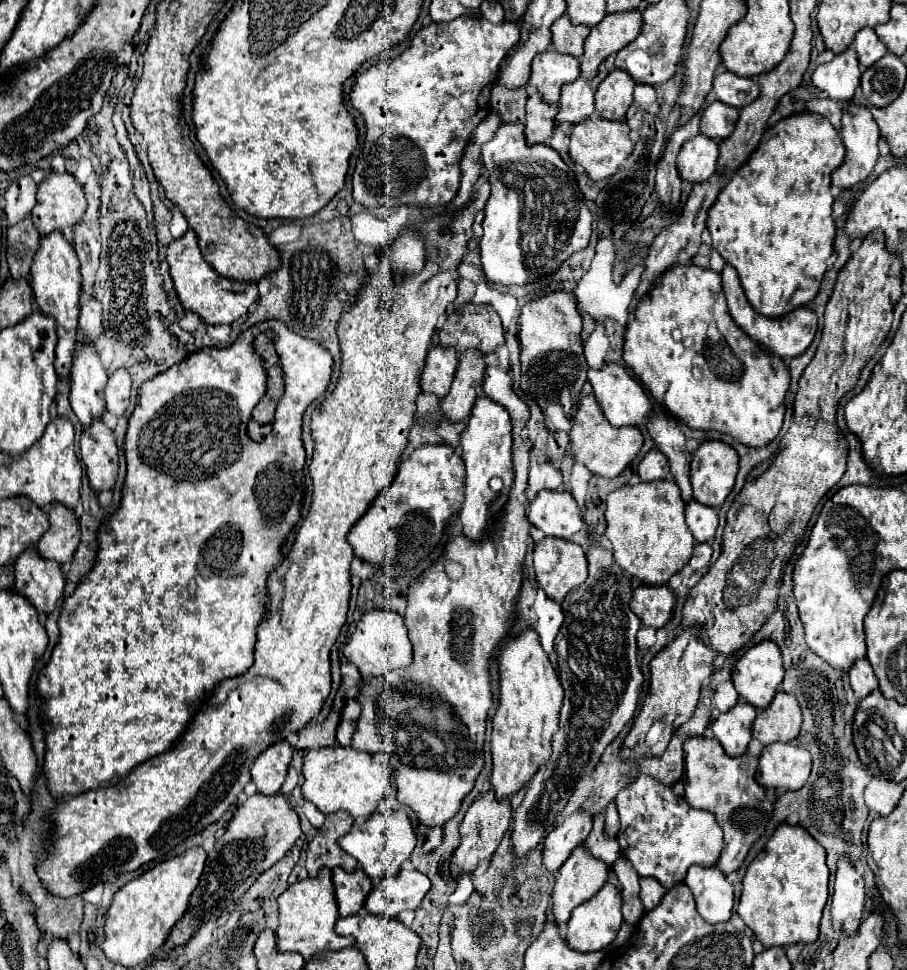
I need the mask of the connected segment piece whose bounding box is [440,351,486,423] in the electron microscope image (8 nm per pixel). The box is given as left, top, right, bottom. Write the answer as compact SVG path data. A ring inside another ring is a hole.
M466 351L458 357L458 369L450 391L440 401L440 409L450 423L464 421L476 399L476 385L484 379L484 361L478 351Z

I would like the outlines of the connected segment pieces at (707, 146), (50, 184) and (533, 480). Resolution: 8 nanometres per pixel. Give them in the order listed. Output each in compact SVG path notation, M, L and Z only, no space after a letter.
M696 135L686 141L676 159L678 173L688 183L704 183L716 171L718 161L718 143L710 143L710 139L702 139Z
M50 171L38 185L38 207L52 207L52 223L56 223L56 229L68 231L66 227L72 229L84 215L84 187L72 173Z
M550 461L544 463L532 463L530 465L530 479L528 479L528 489L526 497L532 501L538 491L542 489L558 489L562 483L562 475L558 467L554 467Z

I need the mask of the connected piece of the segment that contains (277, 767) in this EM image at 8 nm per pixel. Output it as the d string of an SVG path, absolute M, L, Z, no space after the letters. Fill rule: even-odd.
M274 743L264 753L260 753L250 769L256 791L262 795L276 795L286 779L288 765L292 761L292 747L284 743Z

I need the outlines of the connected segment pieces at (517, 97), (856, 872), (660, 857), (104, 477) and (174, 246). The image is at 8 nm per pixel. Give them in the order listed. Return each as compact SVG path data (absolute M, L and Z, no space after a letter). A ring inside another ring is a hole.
M492 87L490 109L496 111L504 121L524 121L526 99L526 87Z
M846 859L838 863L836 881L834 881L834 895L832 895L832 927L844 931L846 935L856 935L862 909L864 909L864 877L862 871L850 865Z
M638 777L616 795L620 815L618 843L620 853L632 863L640 877L654 877L664 889L684 881L690 865L712 867L722 853L722 829L708 811L694 811L670 787L662 787L656 779Z
M94 419L92 425L84 427L80 453L82 461L86 463L86 473L92 489L112 489L118 475L118 447L114 433L102 419Z
M188 229L180 239L174 239L168 245L166 251L166 261L170 267L170 277L174 281L176 295L182 303L182 307L188 313L200 315L200 319L208 325L222 325L222 323L234 323L238 317L242 317L250 305L258 297L258 287L252 283L234 283L228 279L218 277L214 269L204 261L200 247L198 247L198 237L192 229Z

